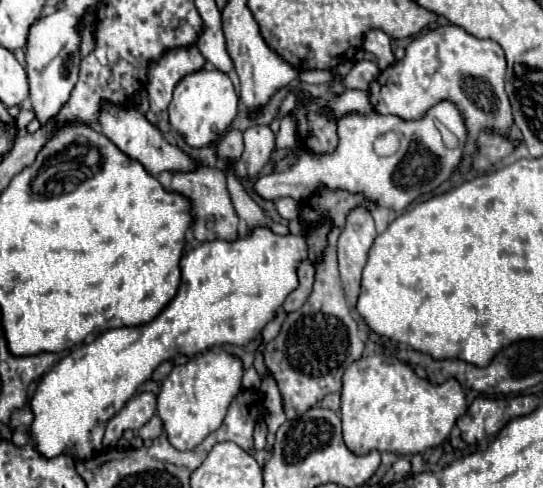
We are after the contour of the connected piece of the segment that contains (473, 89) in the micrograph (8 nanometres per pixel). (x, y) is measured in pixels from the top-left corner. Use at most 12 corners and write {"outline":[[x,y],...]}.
{"outline":[[446,24],[370,84],[378,114],[420,118],[448,98],[508,134],[498,42]]}

